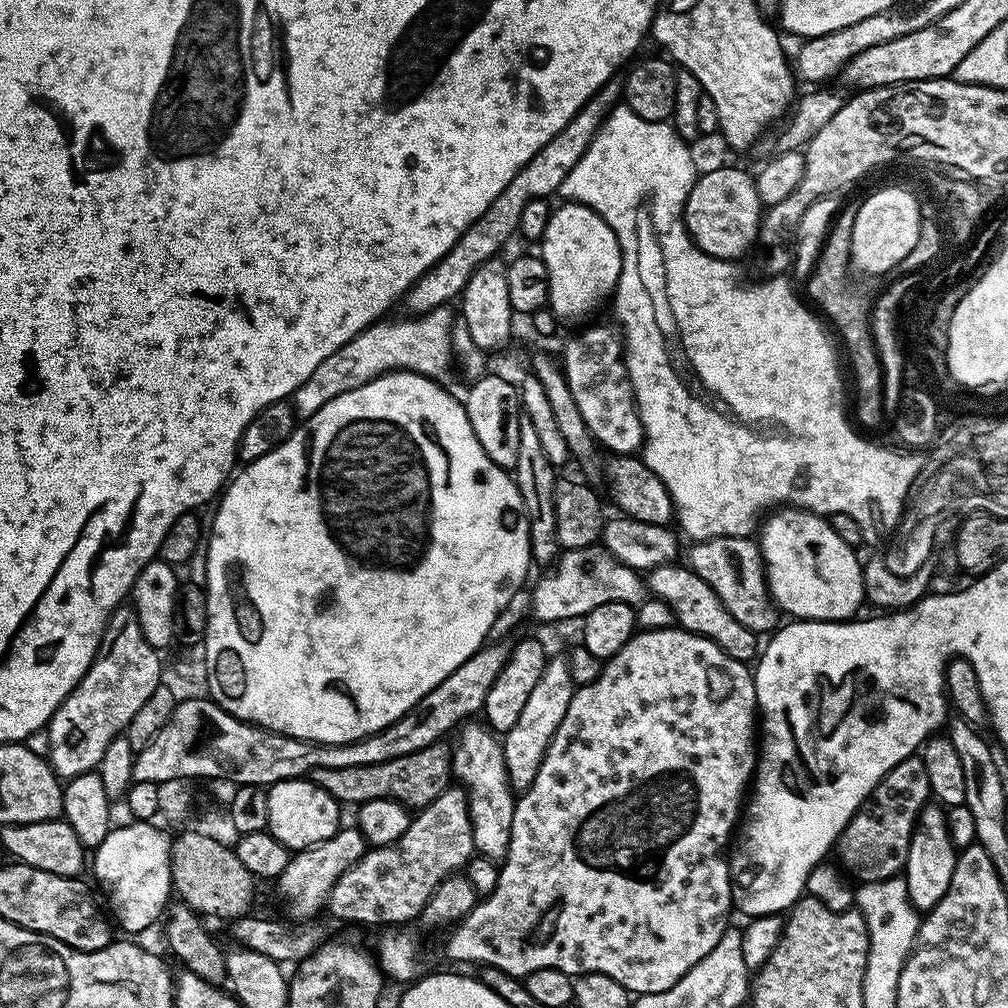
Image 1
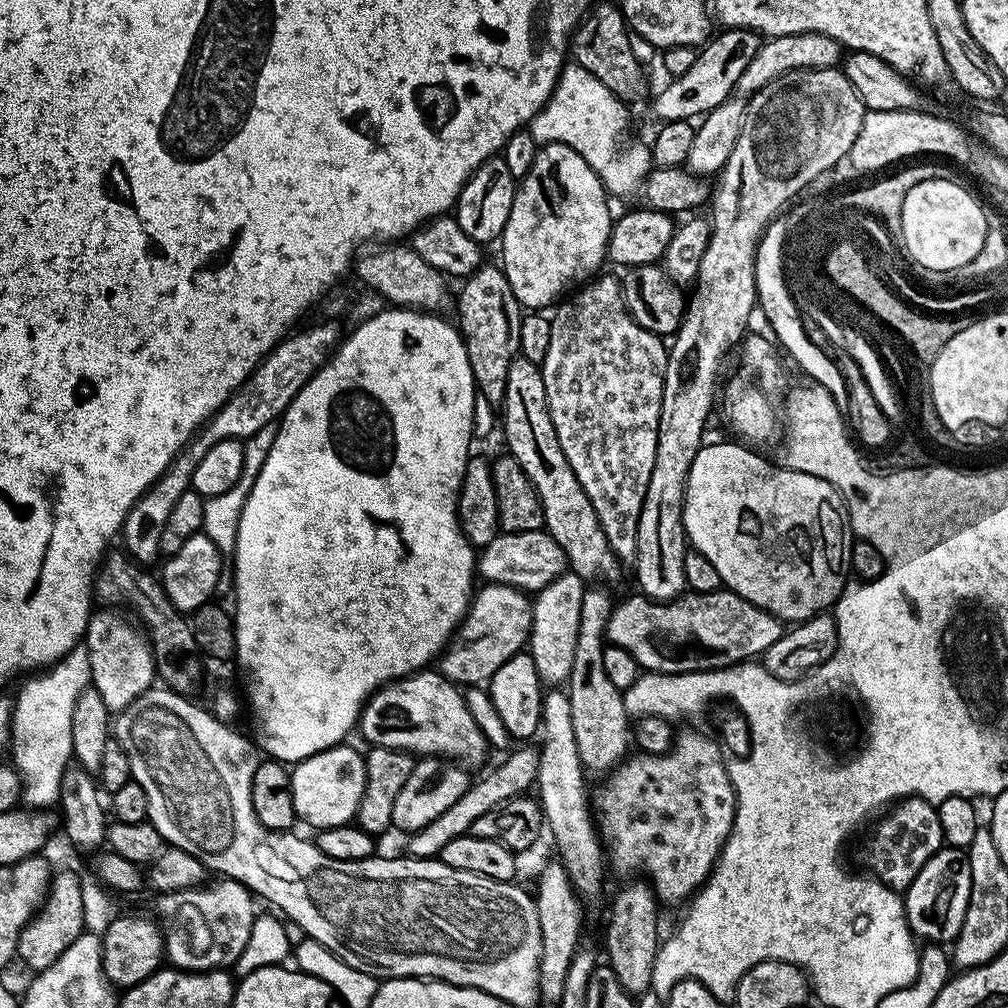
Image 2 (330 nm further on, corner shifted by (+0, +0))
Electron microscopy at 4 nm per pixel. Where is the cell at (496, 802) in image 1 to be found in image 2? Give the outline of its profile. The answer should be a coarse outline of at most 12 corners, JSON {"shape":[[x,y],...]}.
{"shape":[[439,670],[374,692],[358,732],[378,748],[482,763],[487,738]]}

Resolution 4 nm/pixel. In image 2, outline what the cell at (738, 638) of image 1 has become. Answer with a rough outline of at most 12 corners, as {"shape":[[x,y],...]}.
{"shape":[[541,365],[506,374],[504,440],[586,582],[622,565],[554,430]]}

